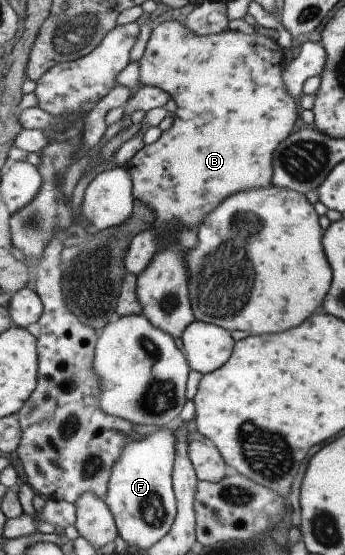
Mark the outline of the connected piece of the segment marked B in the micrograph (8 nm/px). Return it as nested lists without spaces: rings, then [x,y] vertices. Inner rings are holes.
[[[171,20],[160,23],[151,31],[144,54],[139,61],[139,80],[144,85],[152,85],[168,92],[176,102],[177,109],[174,112],[173,125],[168,130],[163,131],[161,137],[156,142],[145,145],[140,152],[137,152],[130,162],[126,162],[124,168],[133,176],[135,198],[146,203],[155,212],[156,222],[154,227],[162,239],[166,239],[167,235],[176,236],[181,229],[197,232],[201,222],[205,220],[205,216],[215,206],[218,206],[220,202],[224,201],[226,197],[234,193],[252,189],[260,190],[272,186],[271,176],[274,149],[295,129],[294,122],[296,122],[300,111],[297,99],[287,95],[285,91],[281,72],[288,63],[283,56],[282,48],[278,46],[276,41],[272,41],[266,36],[257,34],[250,29],[229,28],[218,34],[198,36],[184,22]]]

